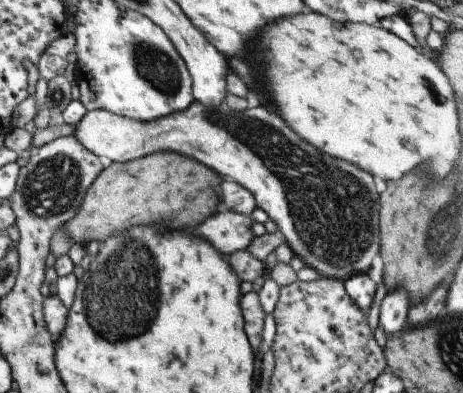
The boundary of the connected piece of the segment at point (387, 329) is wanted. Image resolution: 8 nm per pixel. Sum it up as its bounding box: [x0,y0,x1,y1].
[378,287,408,336]

